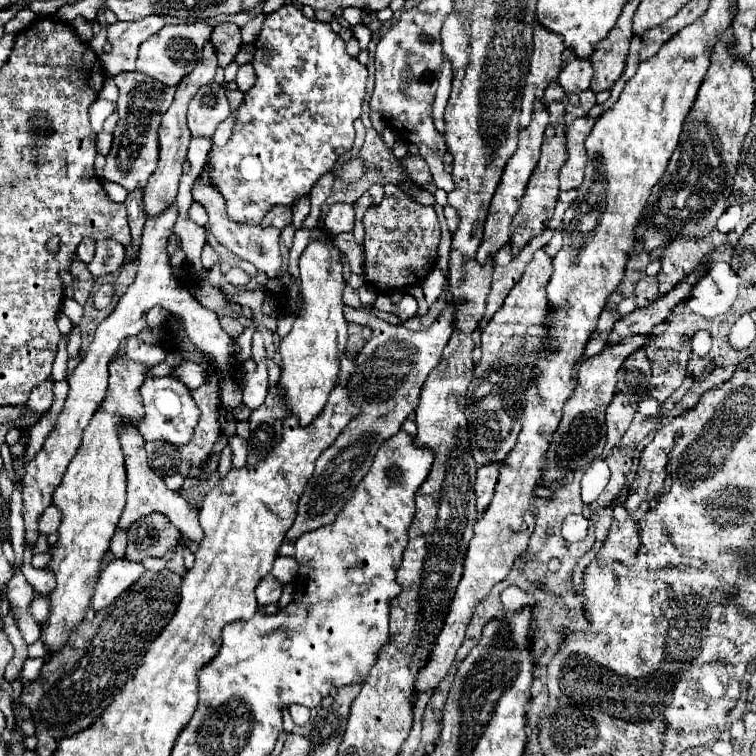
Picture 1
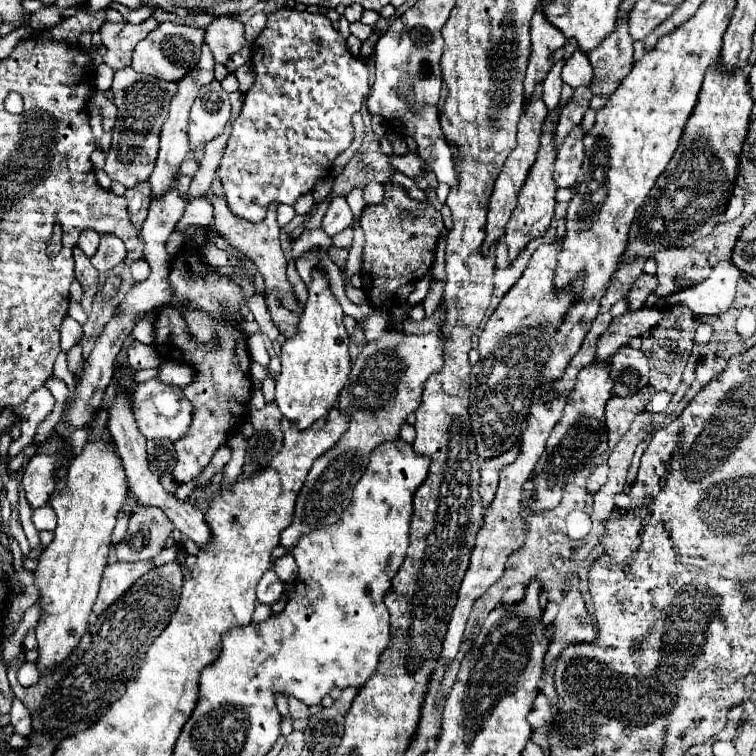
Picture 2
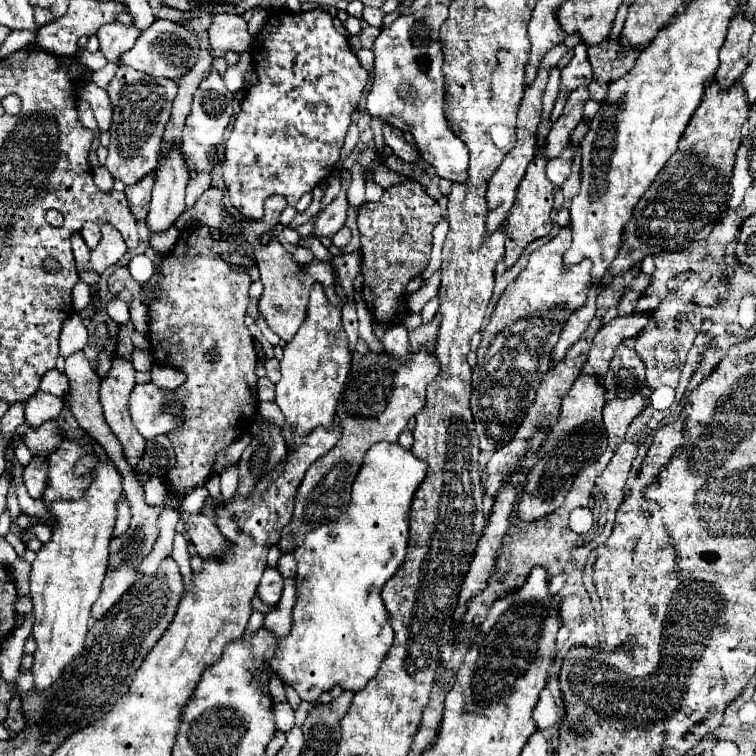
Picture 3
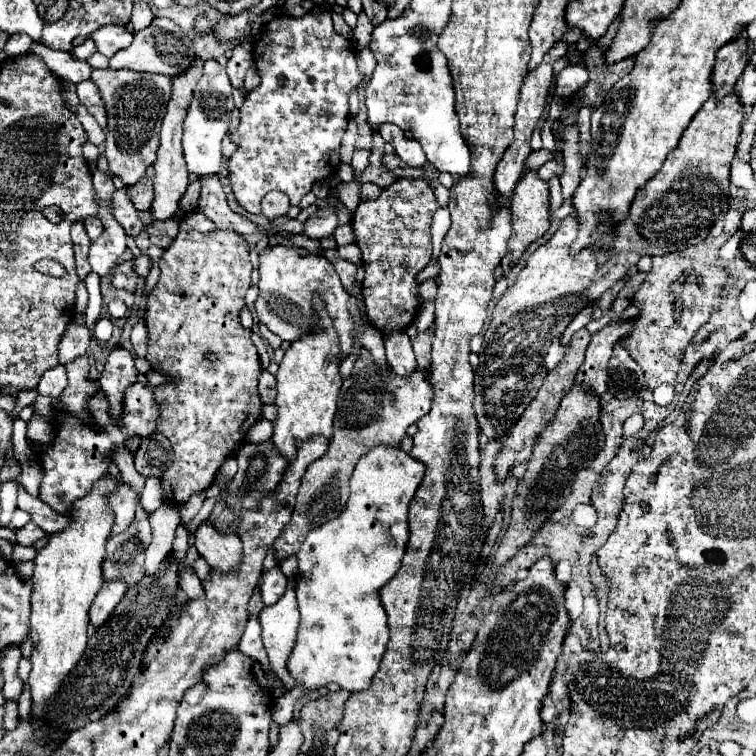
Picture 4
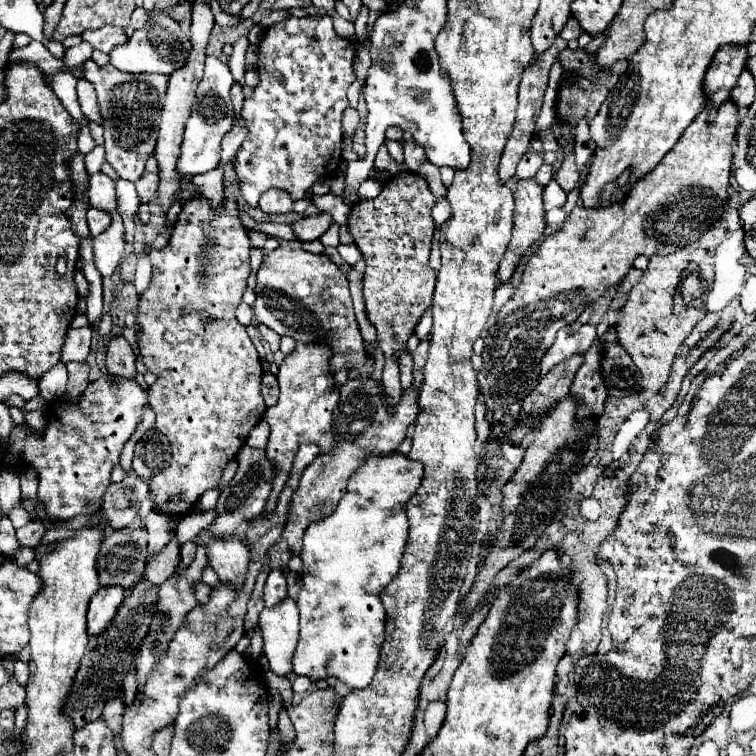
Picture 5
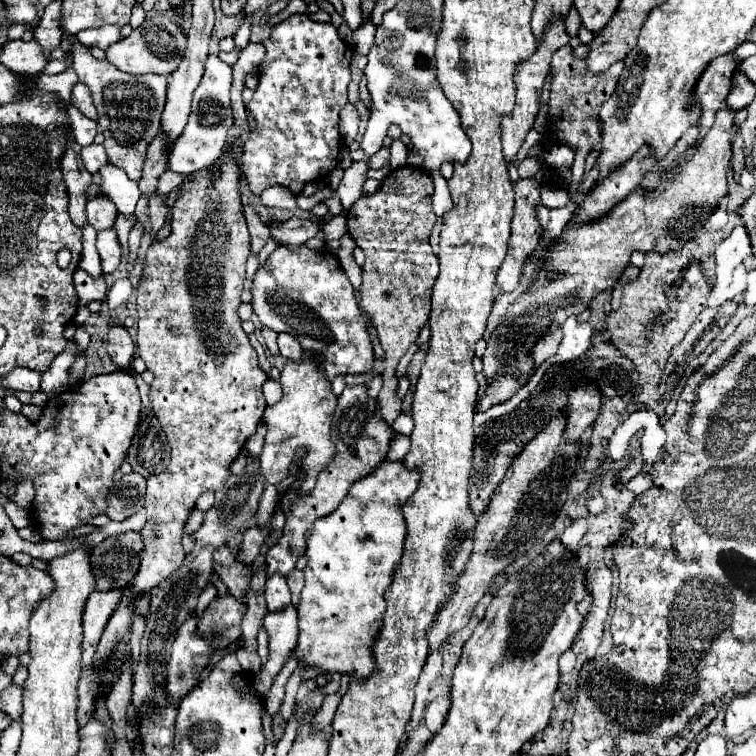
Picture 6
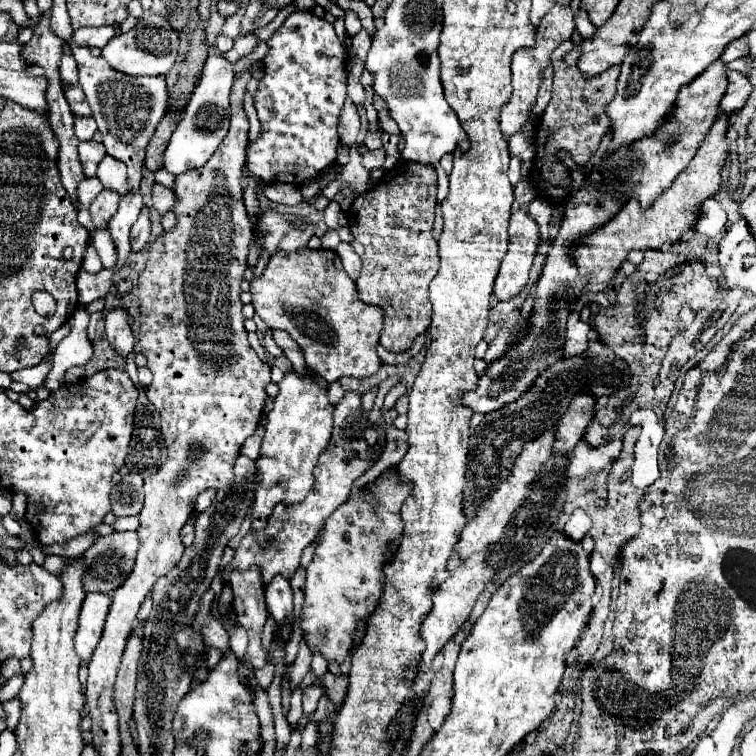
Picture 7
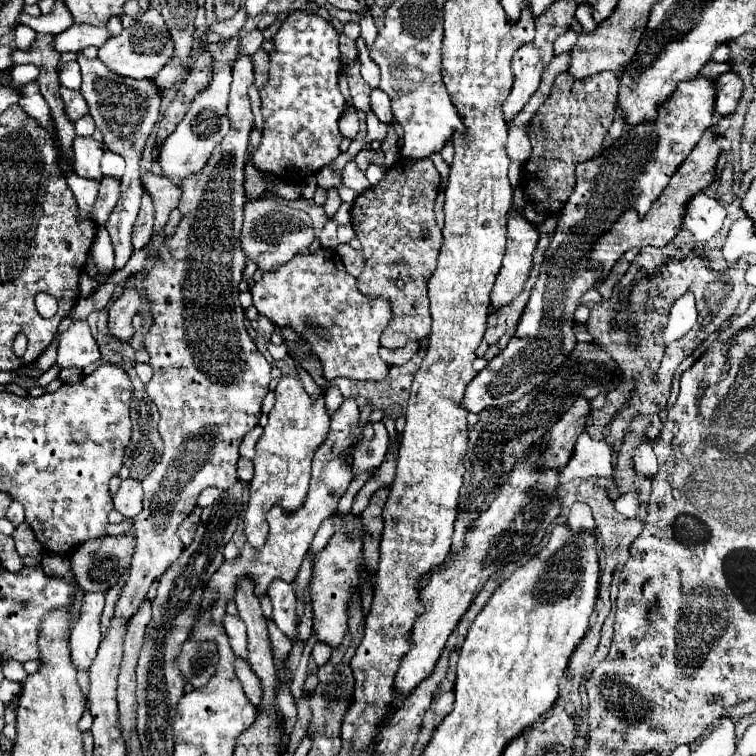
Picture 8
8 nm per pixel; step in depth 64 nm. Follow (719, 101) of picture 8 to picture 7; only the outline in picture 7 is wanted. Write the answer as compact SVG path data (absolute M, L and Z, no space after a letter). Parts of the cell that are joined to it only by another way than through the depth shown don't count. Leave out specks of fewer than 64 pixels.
M730 72L730 76L728 76L728 92L724 94L720 108L724 112L728 112L728 114L744 108L750 92L752 92L752 86L750 86L748 78L746 76L734 76L734 72Z

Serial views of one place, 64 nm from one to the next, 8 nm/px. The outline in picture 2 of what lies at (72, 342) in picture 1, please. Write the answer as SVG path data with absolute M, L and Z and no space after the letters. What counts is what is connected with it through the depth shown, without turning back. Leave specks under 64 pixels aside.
M76 344L68 350L68 366L70 366L70 372L72 374L78 374L82 370L82 364L84 364L84 358L82 358L82 344Z

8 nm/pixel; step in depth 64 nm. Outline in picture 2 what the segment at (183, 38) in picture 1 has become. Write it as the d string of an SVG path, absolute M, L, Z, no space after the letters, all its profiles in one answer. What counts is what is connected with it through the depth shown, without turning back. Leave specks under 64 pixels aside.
M164 22L154 32L150 32L142 42L138 42L132 56L132 68L136 72L150 74L168 82L178 82L184 74L188 74L198 64L200 48L204 44L204 34L206 34L204 28Z

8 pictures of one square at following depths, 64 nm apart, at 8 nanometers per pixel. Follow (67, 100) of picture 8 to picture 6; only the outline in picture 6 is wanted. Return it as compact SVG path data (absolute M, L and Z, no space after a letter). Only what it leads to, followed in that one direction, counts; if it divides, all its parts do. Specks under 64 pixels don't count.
M78 82L74 86L74 92L72 92L72 104L86 116L86 118L92 118L96 120L96 108L92 104L92 98L90 98L90 90L86 84Z

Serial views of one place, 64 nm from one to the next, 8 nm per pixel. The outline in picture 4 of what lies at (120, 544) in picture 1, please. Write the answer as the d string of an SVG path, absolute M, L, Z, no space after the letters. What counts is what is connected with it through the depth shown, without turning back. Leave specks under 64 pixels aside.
M120 484L114 490L114 494L110 496L110 506L116 514L116 522L114 522L114 528L112 528L114 534L120 534L130 526L130 522L134 520L136 504L138 504L138 494L130 486Z

